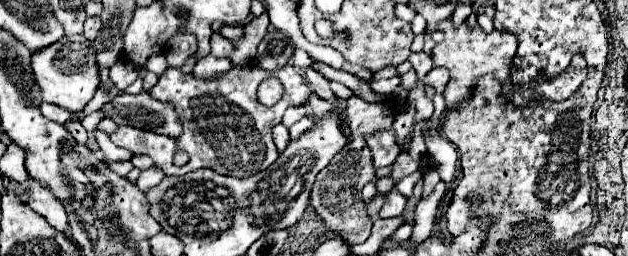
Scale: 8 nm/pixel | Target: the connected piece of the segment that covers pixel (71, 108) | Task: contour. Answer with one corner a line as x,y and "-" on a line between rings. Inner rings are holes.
76,34
72,38
64,36
60,42
40,52
34,52
32,70
36,82
40,84
44,102
56,104
74,116
78,116
84,110
84,106
92,100
92,96
100,86
100,68
96,66
96,50
92,50
92,42
86,40
86,36
82,34

